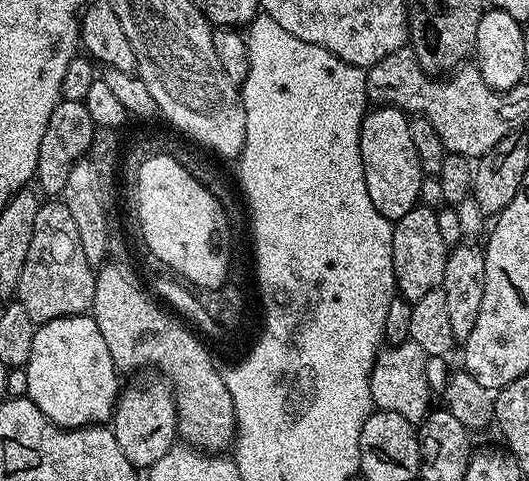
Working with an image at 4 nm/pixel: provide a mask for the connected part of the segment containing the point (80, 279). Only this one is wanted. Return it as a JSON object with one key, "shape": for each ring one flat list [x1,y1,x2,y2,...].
{"shape":[[59,198,43,202,34,219,33,238,30,239,29,254,21,269,17,291,17,300,25,306,32,322,38,326,53,318,84,315,93,302,95,274,96,269,89,258,85,258,69,206,65,206]]}

